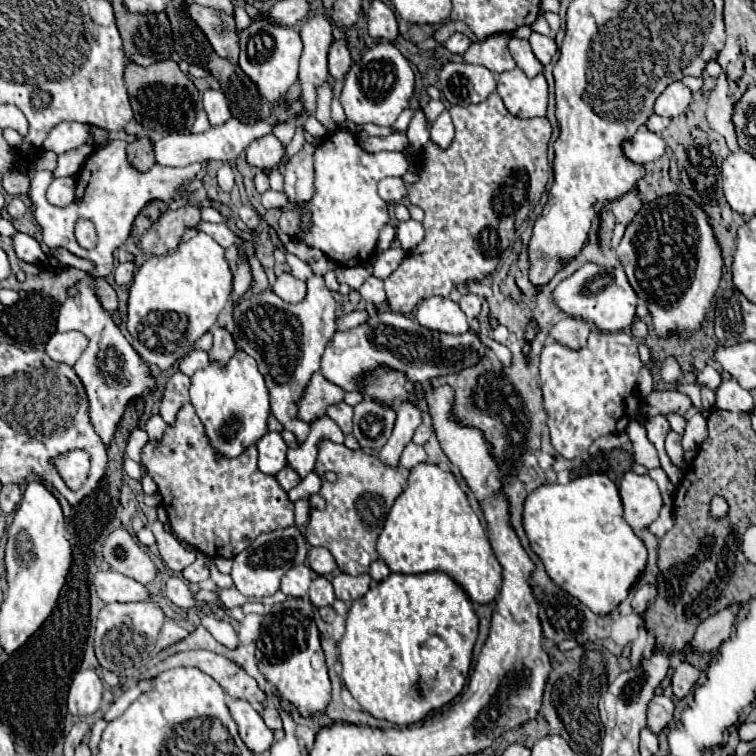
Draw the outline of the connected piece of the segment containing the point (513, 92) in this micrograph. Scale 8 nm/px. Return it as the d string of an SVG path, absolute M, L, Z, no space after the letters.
M518 67L498 77L498 93L506 109L516 117L544 117L548 103L548 83L544 73L528 79Z

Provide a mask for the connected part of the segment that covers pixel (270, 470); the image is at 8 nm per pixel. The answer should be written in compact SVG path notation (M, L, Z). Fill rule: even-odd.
M268 431L258 441L258 469L268 475L276 475L280 469L286 467L286 453L288 445L284 443L278 431Z

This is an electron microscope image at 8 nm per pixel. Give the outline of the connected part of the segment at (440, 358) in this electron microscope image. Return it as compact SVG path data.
M388 311L372 315L368 323L354 327L350 331L336 331L325 347L320 373L330 383L342 387L344 391L356 391L360 375L378 365L388 365L392 369L404 371L410 381L422 383L440 375L472 367L484 355L486 349L480 343L480 339L472 335L472 331L464 335L446 335L438 331L428 331L418 323L414 323L412 319L408 319L406 315Z

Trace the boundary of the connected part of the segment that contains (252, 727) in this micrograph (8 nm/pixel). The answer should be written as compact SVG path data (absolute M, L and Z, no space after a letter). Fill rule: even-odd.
M232 697L226 699L226 705L230 709L232 719L238 725L238 733L246 743L246 747L258 755L268 751L272 745L272 731L266 727L266 723L256 713L256 709L248 701L232 699Z

